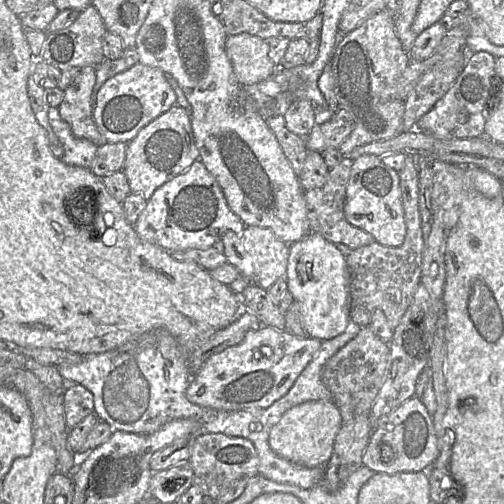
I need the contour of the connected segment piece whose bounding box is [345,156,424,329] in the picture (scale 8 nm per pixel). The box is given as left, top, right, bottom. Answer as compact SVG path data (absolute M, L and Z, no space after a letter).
M407 156L403 168L398 172L406 223L403 243L399 247L389 247L374 241L351 250L345 257L349 272L350 319L360 327L369 325L373 311L380 309L395 329L412 303L420 283L424 240L419 210L418 158Z

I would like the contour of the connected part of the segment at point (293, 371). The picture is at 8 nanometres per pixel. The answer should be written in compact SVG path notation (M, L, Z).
M261 326L248 332L239 344L212 354L193 375L186 397L199 406L226 411L266 408L290 389L319 350L321 341Z

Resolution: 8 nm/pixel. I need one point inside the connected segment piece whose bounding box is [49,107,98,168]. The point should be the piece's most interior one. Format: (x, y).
(79, 152)

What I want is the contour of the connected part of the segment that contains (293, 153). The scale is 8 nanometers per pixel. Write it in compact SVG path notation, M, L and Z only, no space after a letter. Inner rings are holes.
M284 115L270 117L267 119L267 123L276 136L295 174L298 176L303 169L308 152L305 146L305 138L287 129Z

